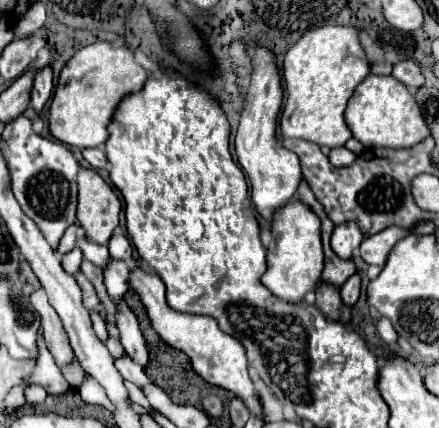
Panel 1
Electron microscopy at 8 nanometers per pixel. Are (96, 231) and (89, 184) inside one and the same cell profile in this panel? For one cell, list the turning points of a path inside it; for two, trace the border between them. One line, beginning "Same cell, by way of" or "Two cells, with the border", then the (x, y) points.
Same cell, by way of (94, 207)

